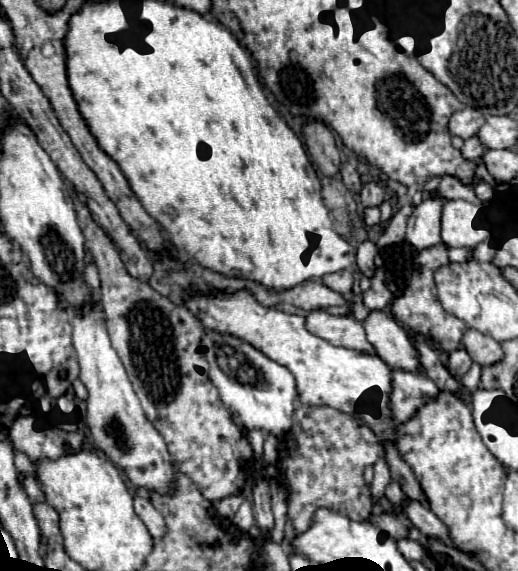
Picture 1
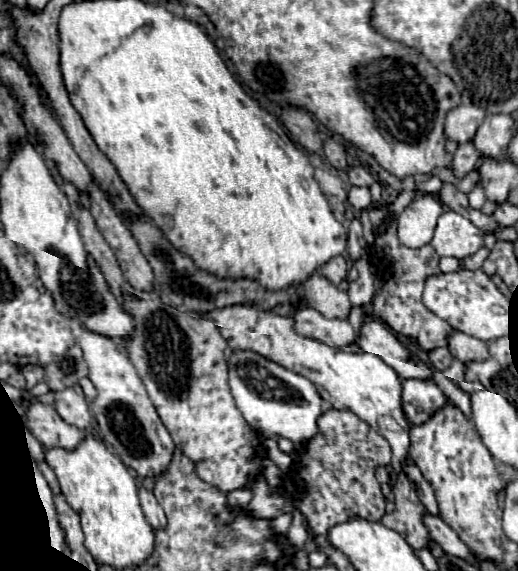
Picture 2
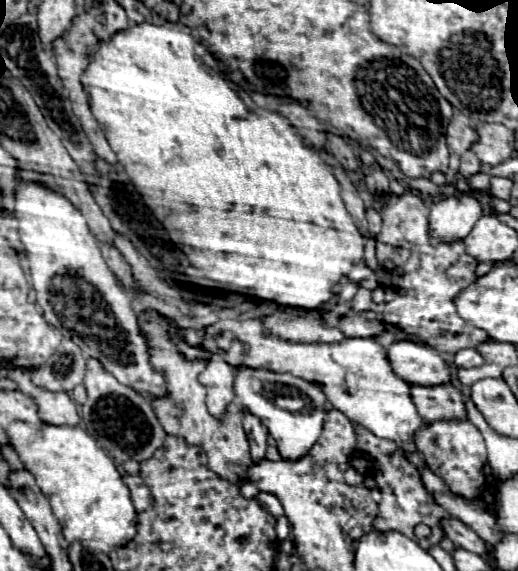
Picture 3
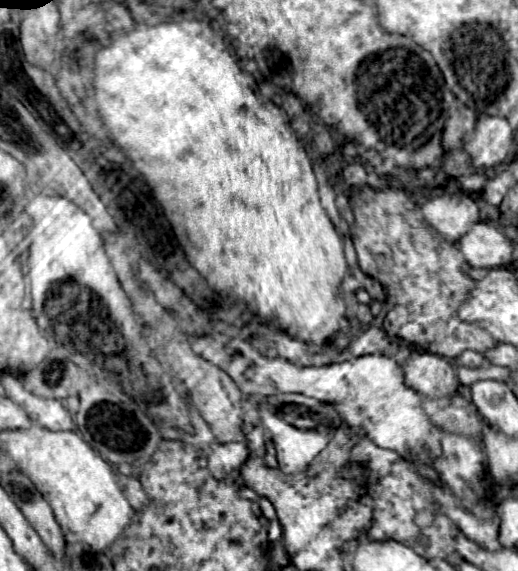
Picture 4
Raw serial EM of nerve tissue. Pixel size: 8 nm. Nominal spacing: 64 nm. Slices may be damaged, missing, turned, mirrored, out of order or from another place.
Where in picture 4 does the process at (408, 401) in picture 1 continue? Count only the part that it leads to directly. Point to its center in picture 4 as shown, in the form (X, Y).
(454, 414)

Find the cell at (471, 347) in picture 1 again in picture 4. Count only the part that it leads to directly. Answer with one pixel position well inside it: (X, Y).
(509, 356)

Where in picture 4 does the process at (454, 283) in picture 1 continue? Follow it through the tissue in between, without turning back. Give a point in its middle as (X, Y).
(513, 317)

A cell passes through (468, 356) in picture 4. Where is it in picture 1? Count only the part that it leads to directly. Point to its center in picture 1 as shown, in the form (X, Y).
(460, 363)

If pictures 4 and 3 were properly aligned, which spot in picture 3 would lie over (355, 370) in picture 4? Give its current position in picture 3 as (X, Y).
(343, 350)

